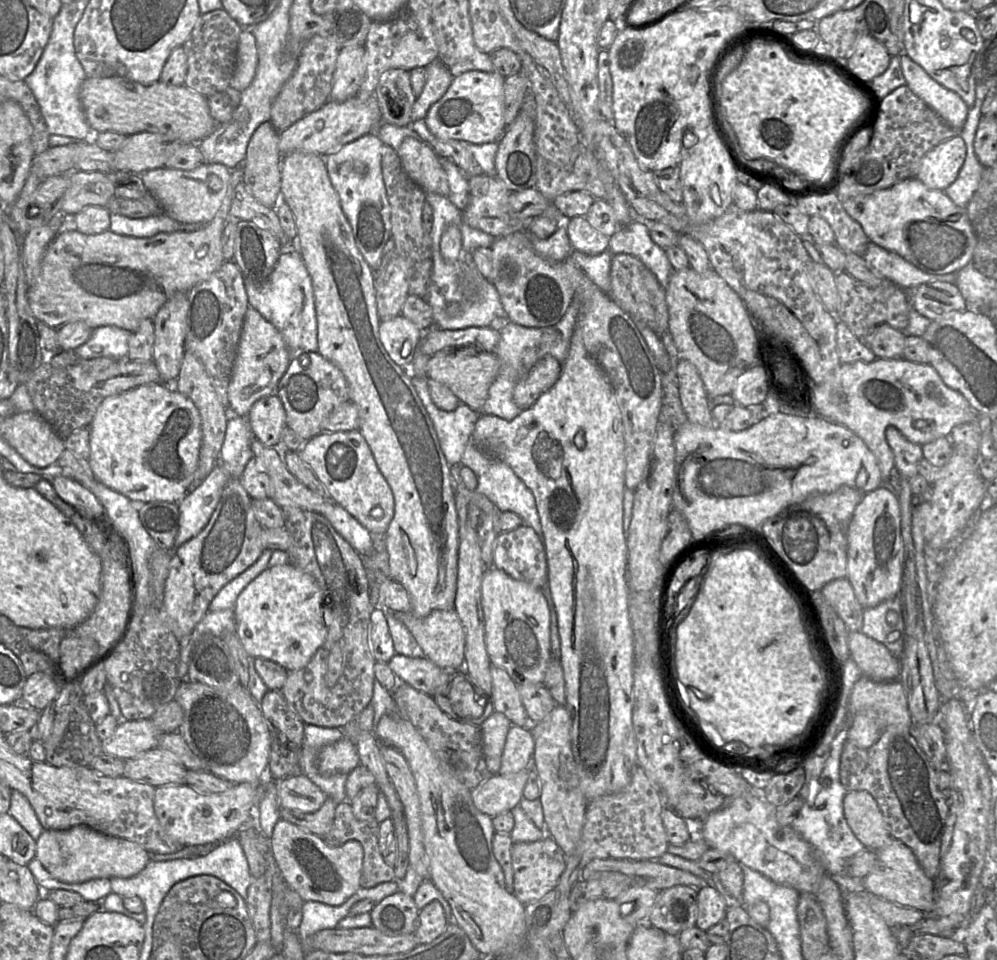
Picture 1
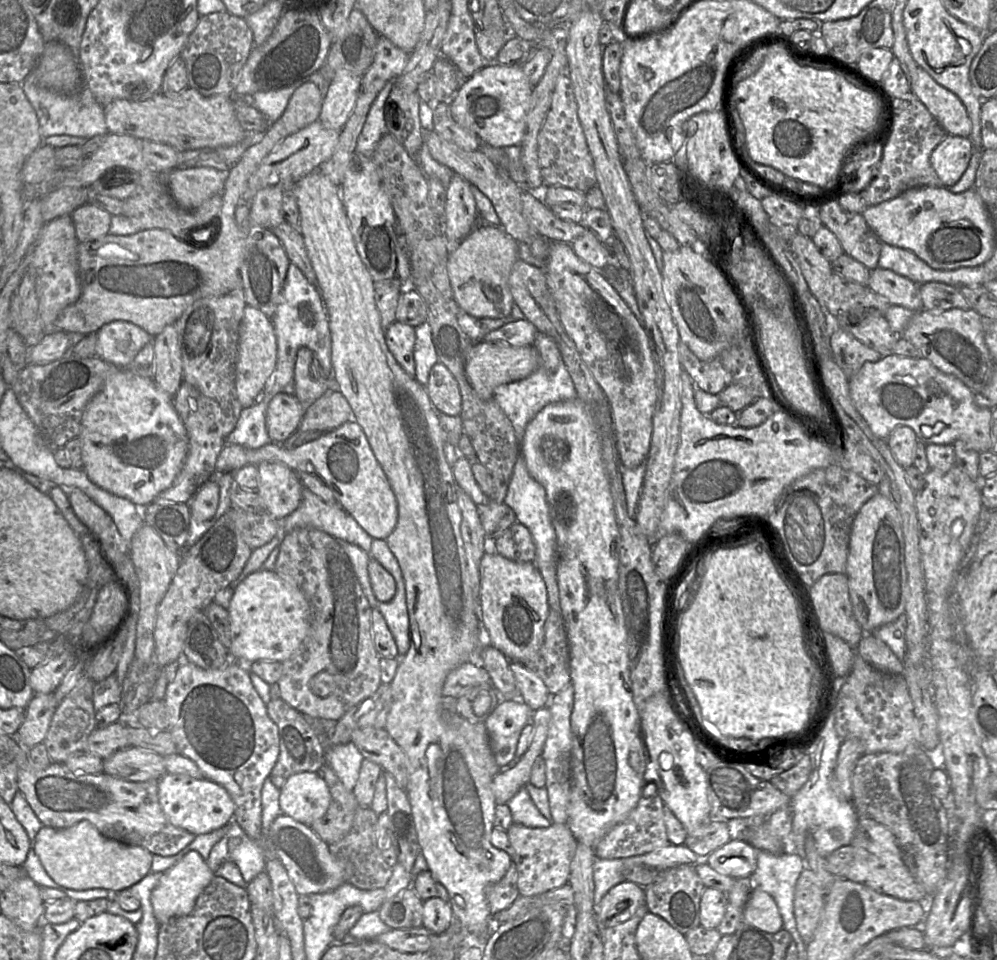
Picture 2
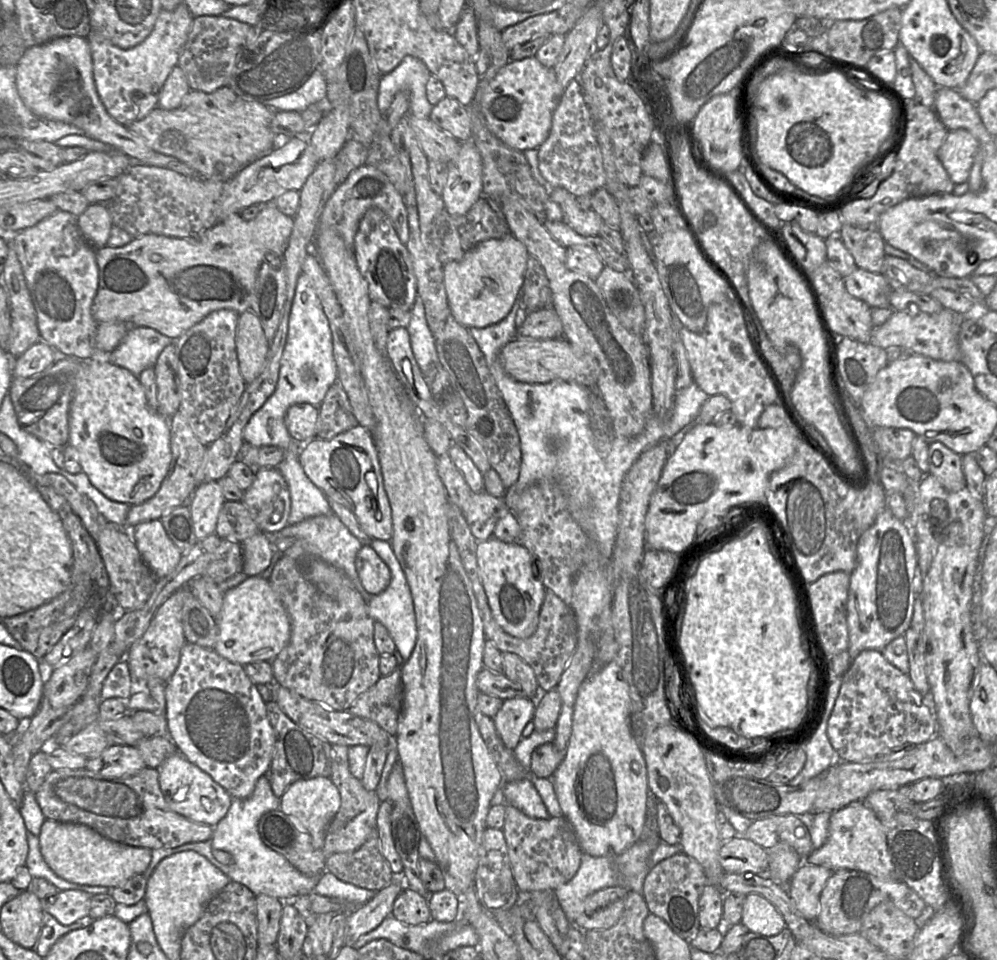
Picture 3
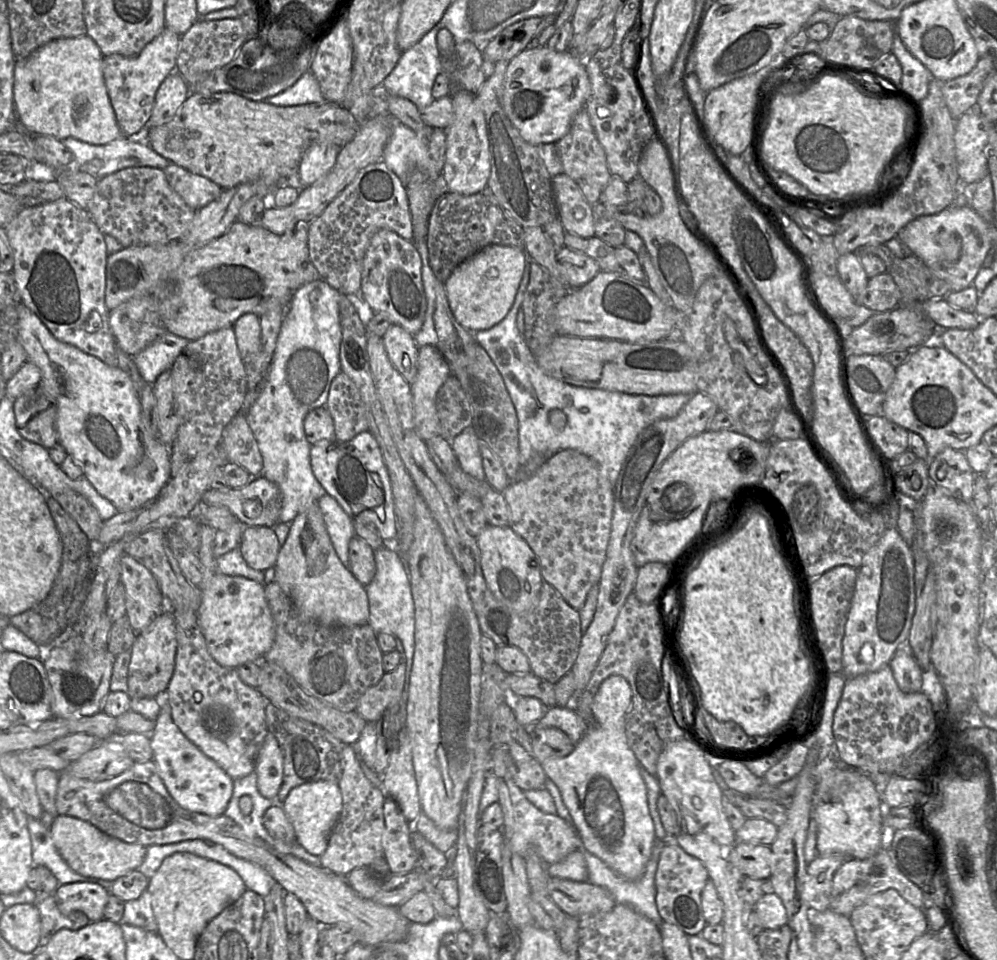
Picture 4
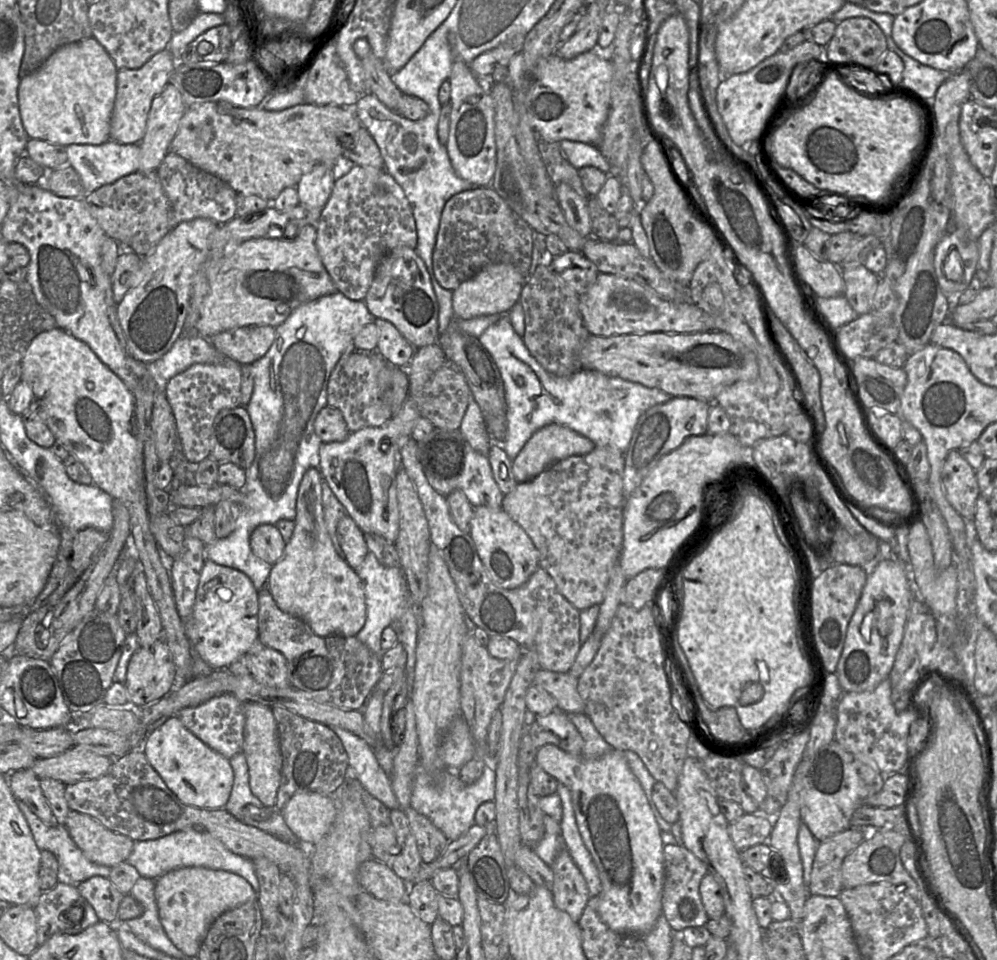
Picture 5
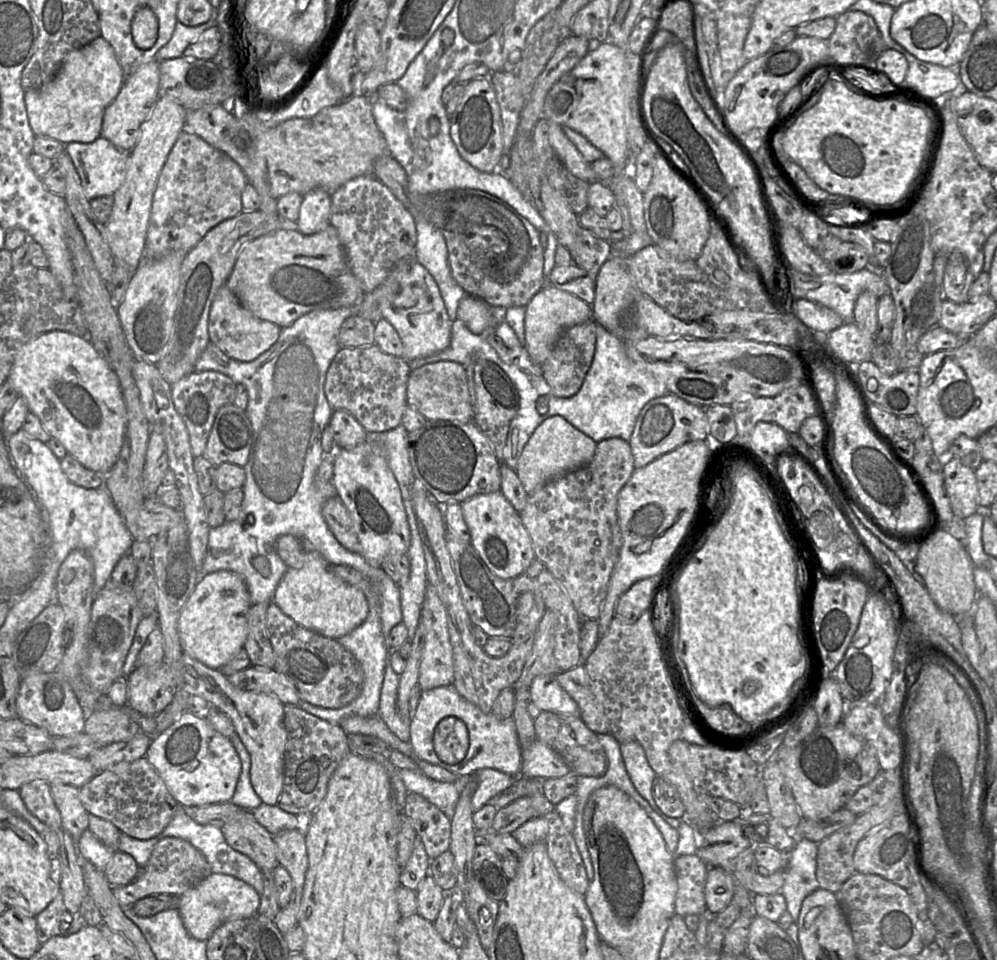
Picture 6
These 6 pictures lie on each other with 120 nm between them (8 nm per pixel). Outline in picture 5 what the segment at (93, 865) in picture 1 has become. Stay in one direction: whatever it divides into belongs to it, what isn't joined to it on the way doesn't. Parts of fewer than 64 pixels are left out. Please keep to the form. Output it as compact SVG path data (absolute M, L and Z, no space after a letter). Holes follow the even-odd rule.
M70 810L64 826L85 857L94 863L112 868L127 861L133 850L134 840L106 828L98 820L87 814Z

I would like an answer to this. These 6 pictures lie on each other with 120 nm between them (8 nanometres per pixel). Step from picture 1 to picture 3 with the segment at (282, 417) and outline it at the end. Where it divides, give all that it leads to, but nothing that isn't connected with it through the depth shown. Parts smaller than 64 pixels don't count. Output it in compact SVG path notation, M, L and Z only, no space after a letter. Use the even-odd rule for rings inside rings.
M307 403L292 405L286 412L285 425L291 437L300 443L315 438L319 410Z

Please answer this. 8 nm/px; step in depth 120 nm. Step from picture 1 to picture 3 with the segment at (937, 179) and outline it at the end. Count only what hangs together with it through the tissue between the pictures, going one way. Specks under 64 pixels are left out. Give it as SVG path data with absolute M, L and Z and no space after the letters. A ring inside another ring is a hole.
M948 131L938 158L955 185L968 181L977 151L978 141L969 131Z

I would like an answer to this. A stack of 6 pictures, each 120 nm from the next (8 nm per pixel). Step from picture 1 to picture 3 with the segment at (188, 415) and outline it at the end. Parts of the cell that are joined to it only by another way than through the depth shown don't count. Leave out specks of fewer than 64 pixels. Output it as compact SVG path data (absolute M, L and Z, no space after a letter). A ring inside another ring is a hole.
M109 355L105 356L106 360L83 360L82 369L77 376L74 397L72 399L69 410L68 443L77 450L82 471L87 475L89 481L97 490L99 490L112 501L126 503L130 506L139 505L156 494L168 473L172 460L170 420L165 418L159 412L152 411L149 408L144 389L139 381L138 376L134 375L132 372L125 368L112 364L109 361L108 356Z

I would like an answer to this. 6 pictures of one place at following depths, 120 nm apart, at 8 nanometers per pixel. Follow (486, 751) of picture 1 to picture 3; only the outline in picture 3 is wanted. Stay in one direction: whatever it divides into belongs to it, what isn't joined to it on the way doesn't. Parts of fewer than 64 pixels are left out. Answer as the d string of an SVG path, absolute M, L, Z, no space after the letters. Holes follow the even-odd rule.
M514 697L503 700L501 709L494 718L496 730L504 745L514 750L522 739L522 732L532 721L536 709L536 699Z

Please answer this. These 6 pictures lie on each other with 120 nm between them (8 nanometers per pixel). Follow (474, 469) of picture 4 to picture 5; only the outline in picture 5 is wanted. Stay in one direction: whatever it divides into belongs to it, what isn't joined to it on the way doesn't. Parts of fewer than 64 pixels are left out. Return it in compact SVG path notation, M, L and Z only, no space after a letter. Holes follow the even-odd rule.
M471 391L468 408L459 431L475 451L487 455L493 443L487 433L485 420L481 410L472 396Z

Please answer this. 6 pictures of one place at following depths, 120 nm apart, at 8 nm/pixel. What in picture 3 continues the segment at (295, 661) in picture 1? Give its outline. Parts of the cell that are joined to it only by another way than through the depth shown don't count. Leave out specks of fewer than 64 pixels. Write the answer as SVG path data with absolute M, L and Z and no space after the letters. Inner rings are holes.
M248 576L223 594L223 605L216 623L218 637L214 650L228 661L240 665L271 661L287 645L291 635L287 611L270 581L261 576Z

